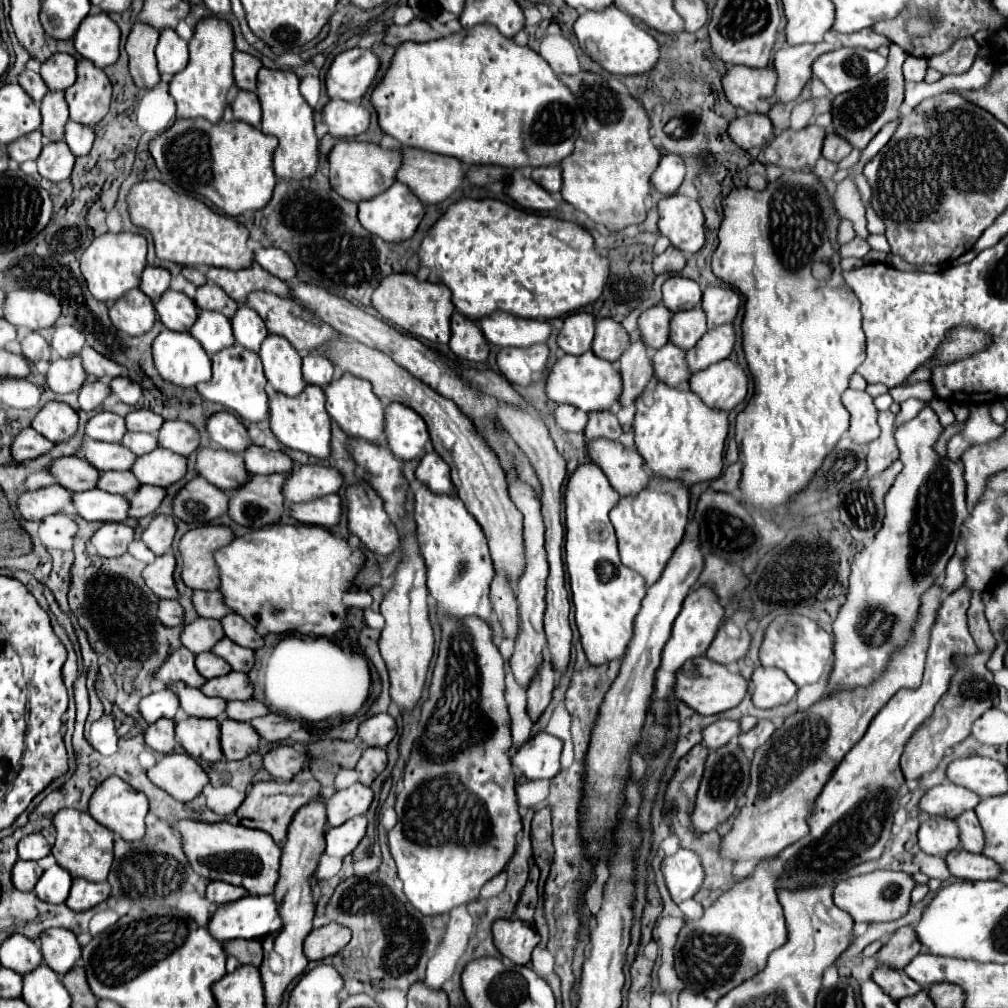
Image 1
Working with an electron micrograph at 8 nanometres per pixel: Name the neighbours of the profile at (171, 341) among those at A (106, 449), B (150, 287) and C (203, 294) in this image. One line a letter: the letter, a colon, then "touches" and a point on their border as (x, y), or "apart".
A: apart
B: apart
C: apart

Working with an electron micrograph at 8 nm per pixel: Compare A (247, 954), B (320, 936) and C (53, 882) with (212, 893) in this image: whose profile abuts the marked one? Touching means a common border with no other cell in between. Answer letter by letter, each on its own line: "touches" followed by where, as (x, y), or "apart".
A: apart
B: apart
C: apart

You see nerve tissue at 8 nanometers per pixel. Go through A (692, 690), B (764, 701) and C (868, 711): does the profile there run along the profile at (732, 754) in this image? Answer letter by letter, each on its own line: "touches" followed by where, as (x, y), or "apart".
A: apart
B: apart
C: touches (747, 786)

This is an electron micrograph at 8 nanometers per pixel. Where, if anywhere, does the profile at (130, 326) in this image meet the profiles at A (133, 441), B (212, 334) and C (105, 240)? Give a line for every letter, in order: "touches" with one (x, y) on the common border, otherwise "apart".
A: apart
B: apart
C: touches (123, 294)

